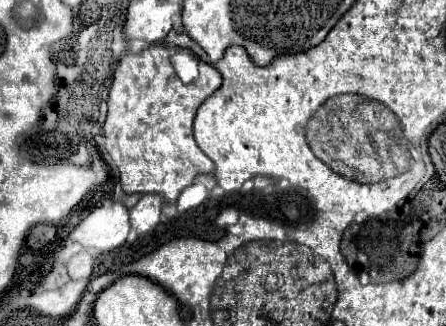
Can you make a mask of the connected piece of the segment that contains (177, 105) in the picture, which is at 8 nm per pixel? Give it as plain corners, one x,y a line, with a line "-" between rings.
151,45
141,53
121,57
109,91
109,113
103,125
105,147
121,173
125,193
159,193
173,203
199,173
213,173
213,161
197,147
193,139
193,119
197,107
221,87
221,75
215,67
201,61
199,79
183,85
171,77
169,57
175,49

